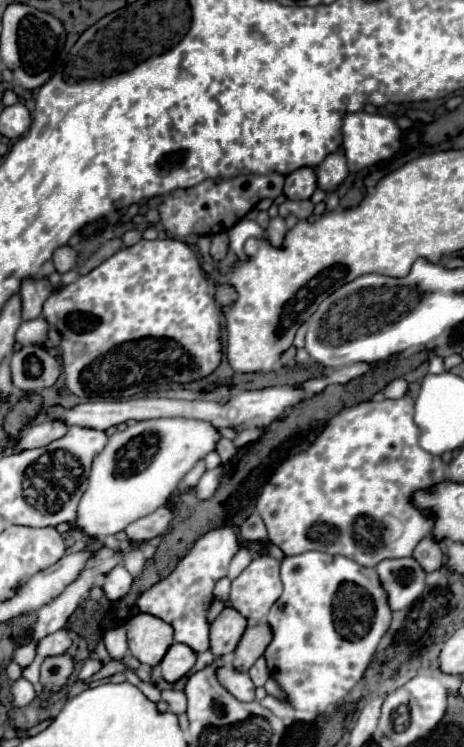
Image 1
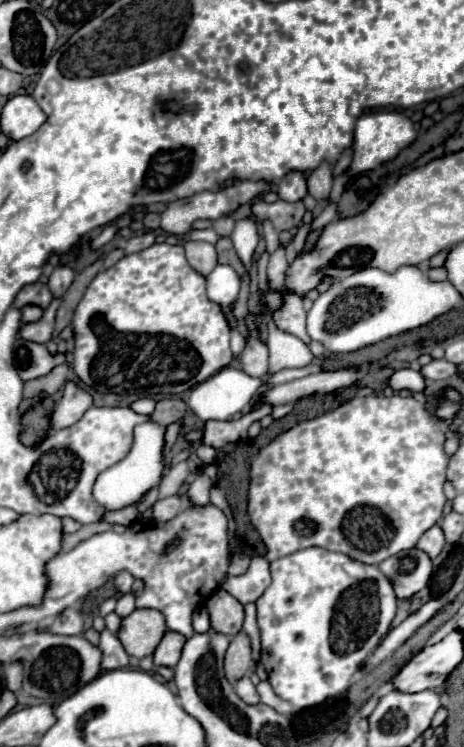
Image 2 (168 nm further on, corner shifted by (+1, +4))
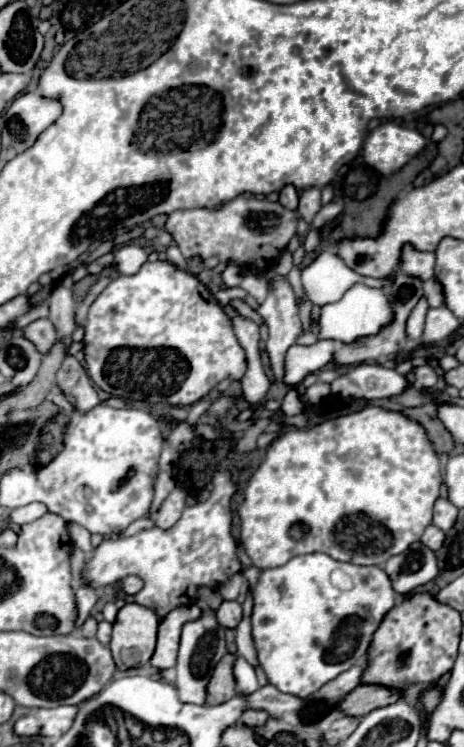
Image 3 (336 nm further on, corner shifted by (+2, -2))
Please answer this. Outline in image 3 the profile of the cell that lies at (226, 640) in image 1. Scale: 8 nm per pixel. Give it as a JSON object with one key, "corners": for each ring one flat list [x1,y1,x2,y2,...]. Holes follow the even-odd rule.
{"corners":[[225,600,225,602,219,606,219,610,215,612,215,616,217,616,219,626,223,626,223,628,237,628,237,624,239,624,241,618,243,618,241,604,239,604,239,602,227,602,227,600]]}

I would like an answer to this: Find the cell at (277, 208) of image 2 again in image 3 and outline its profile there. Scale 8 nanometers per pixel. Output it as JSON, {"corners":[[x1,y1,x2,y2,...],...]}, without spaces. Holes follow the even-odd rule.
{"corners":[[241,194,223,204,219,210,195,208,171,212,165,228,173,234,185,258,197,254,201,258,217,256,221,262,231,260,235,264,247,264,247,270,261,272,273,266,273,262,267,260,273,260,277,254,281,254,297,232,297,212,285,210,279,202,257,200]]}

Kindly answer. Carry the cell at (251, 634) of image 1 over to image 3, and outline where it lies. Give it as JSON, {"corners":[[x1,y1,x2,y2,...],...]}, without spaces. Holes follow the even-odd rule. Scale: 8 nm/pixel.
{"corners":[[225,654,221,662,215,666,213,676,209,680,209,702,211,706,223,704,231,700,237,692,237,682,233,676,233,664,235,664,235,654]]}

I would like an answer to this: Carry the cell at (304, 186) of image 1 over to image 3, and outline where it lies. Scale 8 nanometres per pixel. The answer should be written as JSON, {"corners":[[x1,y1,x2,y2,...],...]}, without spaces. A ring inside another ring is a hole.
{"corners":[[285,186,281,192,279,192,279,204,289,208,289,210,297,210,299,206,299,192,295,186]]}

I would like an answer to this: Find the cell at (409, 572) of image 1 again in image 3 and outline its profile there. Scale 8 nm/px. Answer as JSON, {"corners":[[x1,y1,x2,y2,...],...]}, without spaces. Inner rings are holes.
{"corners":[[417,542,407,552,389,558,389,562,385,562,385,572,393,584,393,590,405,596,433,580,439,570,435,554]]}

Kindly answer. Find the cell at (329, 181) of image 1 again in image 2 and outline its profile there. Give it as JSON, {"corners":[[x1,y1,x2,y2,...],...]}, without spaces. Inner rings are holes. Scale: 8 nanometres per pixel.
{"corners":[[322,162,312,174,308,176,308,194,316,200,326,200,332,188,332,166]]}

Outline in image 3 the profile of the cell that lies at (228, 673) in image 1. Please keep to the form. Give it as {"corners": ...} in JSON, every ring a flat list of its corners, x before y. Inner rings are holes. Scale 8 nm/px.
{"corners":[[245,708,243,714,241,714,241,720,247,724,247,726,259,726,259,724,265,724,269,718,269,714,265,710,255,710,255,708]]}

